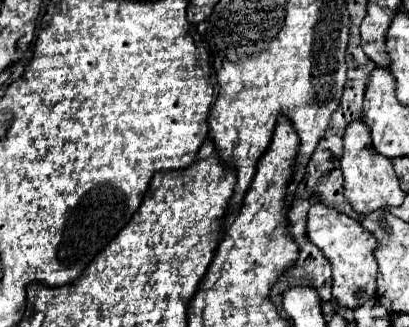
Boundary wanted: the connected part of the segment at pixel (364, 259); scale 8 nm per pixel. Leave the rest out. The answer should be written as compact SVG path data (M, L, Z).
M319 201L313 203L309 209L307 235L311 243L315 243L329 259L333 267L333 297L343 307L359 307L375 297L377 261L373 259L373 251L377 249L377 239L369 231L365 231L355 219Z

